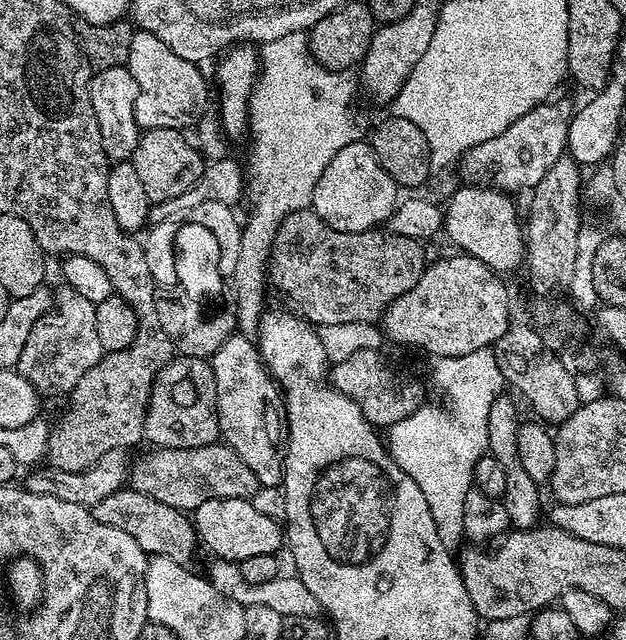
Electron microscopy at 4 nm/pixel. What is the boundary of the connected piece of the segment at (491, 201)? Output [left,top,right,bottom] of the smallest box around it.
[443,184,527,274]

